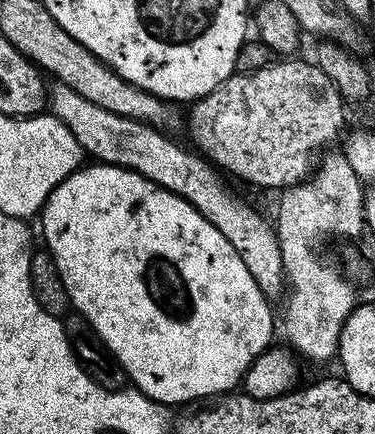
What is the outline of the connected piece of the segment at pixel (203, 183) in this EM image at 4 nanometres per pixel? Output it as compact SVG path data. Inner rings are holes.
M55 84L53 88L54 90L48 93L49 112L65 123L72 135L76 135L82 149L89 156L90 153L94 156L91 158L107 165L118 165L122 169L133 169L141 177L147 177L152 183L192 203L192 207L196 207L196 211L200 211L200 215L204 215L204 219L208 219L208 223L212 223L212 227L216 227L216 231L220 231L220 235L224 235L224 239L228 239L228 243L236 247L236 255L244 259L244 267L248 267L260 291L270 299L283 296L286 272L275 226L271 222L269 225L252 206L237 201L218 182L218 173L208 167L207 162L197 152L189 149L189 153L165 137L167 134L159 128L102 110L96 107L96 103L88 103L84 95L76 95L76 91L72 91L67 85Z

